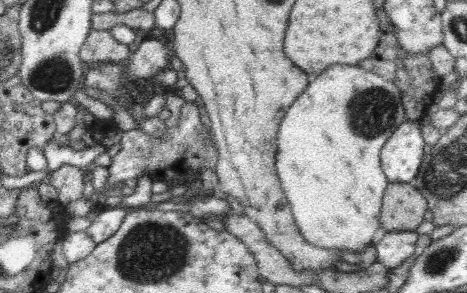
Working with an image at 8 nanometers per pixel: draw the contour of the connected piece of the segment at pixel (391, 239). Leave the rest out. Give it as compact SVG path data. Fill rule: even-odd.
M416 232L381 233L376 245L376 262L387 270L402 265L417 249Z

